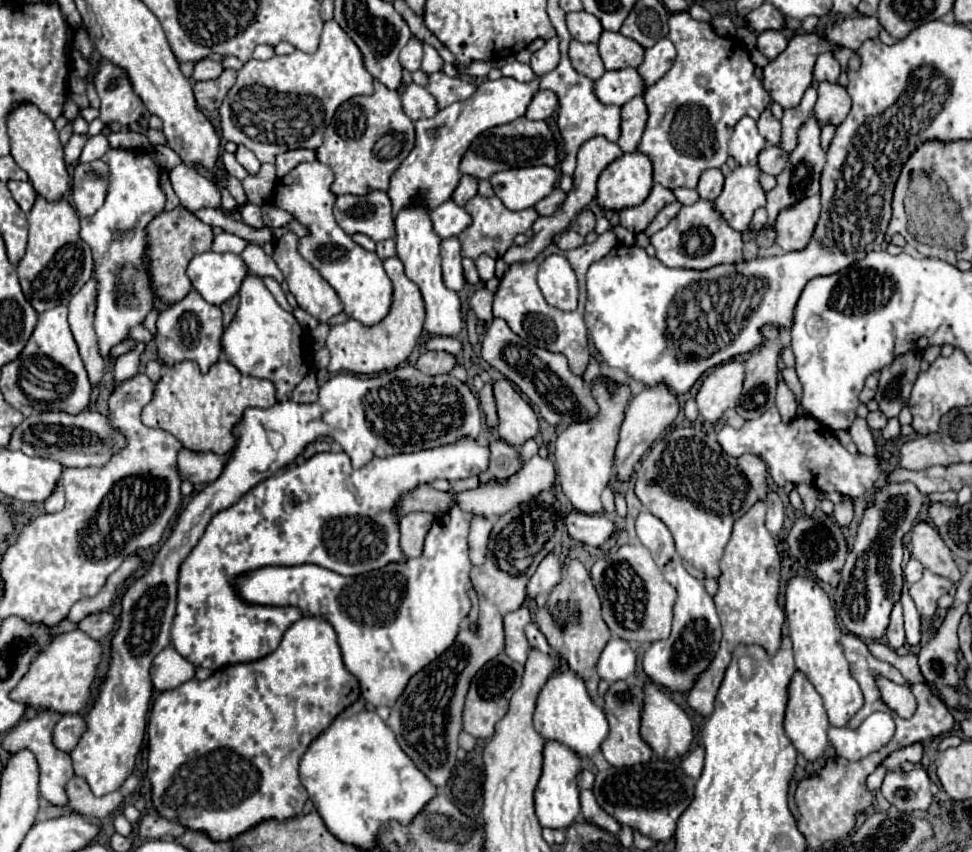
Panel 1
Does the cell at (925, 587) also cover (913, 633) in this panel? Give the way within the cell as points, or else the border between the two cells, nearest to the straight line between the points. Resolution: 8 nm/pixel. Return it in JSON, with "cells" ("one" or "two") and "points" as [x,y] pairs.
{"cells":"two","points":[[907,586],[908,592],[910,593],[910,596],[912,597],[914,604],[916,605],[917,611],[920,613],[921,619],[925,622]]}

